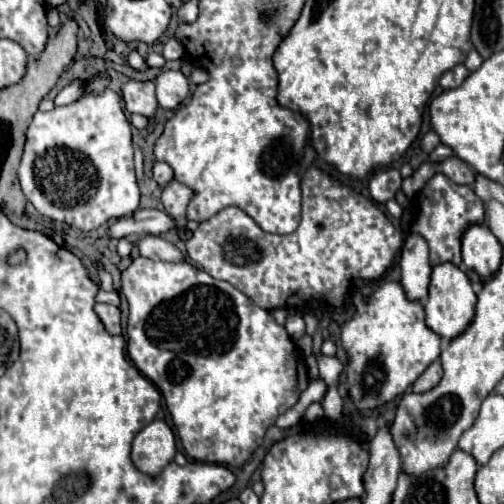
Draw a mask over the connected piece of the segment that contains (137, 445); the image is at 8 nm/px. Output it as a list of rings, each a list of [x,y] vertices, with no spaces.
[[[152,420],[132,442],[132,462],[138,470],[156,476],[168,462],[174,460],[176,440],[164,420]]]

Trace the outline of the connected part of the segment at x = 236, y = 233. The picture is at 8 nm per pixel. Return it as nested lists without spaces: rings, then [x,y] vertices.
[[[312,166],[306,172],[306,182],[302,182],[302,220],[294,234],[268,234],[244,210],[230,206],[198,226],[198,248],[190,240],[188,256],[192,262],[196,262],[194,266],[206,270],[214,278],[234,284],[264,310],[302,306],[310,298],[322,298],[340,308],[350,292],[352,278],[380,278],[388,266],[392,266],[400,246],[402,234],[392,226],[386,212],[376,202],[342,184],[336,176]]]

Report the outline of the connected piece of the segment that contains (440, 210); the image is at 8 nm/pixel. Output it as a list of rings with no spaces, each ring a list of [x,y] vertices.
[[[434,174],[418,196],[418,208],[420,208],[420,216],[416,218],[412,230],[426,238],[430,246],[430,264],[436,266],[440,262],[454,262],[460,266],[462,264],[460,236],[470,224],[482,222],[484,204],[478,200],[478,196],[472,192],[470,186],[454,184],[448,176]]]

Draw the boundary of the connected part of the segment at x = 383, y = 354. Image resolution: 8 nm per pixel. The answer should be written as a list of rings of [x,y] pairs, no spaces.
[[[384,282],[378,286],[366,304],[366,312],[354,314],[342,324],[342,346],[348,354],[348,392],[358,410],[376,408],[398,394],[404,394],[408,386],[440,358],[440,336],[432,332],[424,322],[424,306],[418,300],[408,300],[400,282]]]

